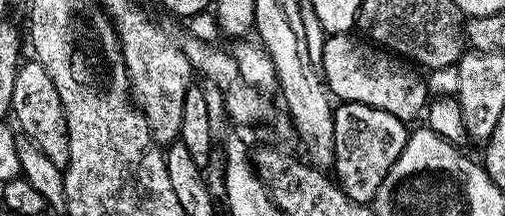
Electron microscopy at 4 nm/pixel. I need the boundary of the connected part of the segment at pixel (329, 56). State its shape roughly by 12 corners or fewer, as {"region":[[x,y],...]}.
{"region":[[350,33],[322,45],[320,72],[339,102],[401,121],[428,105],[423,74]]}

